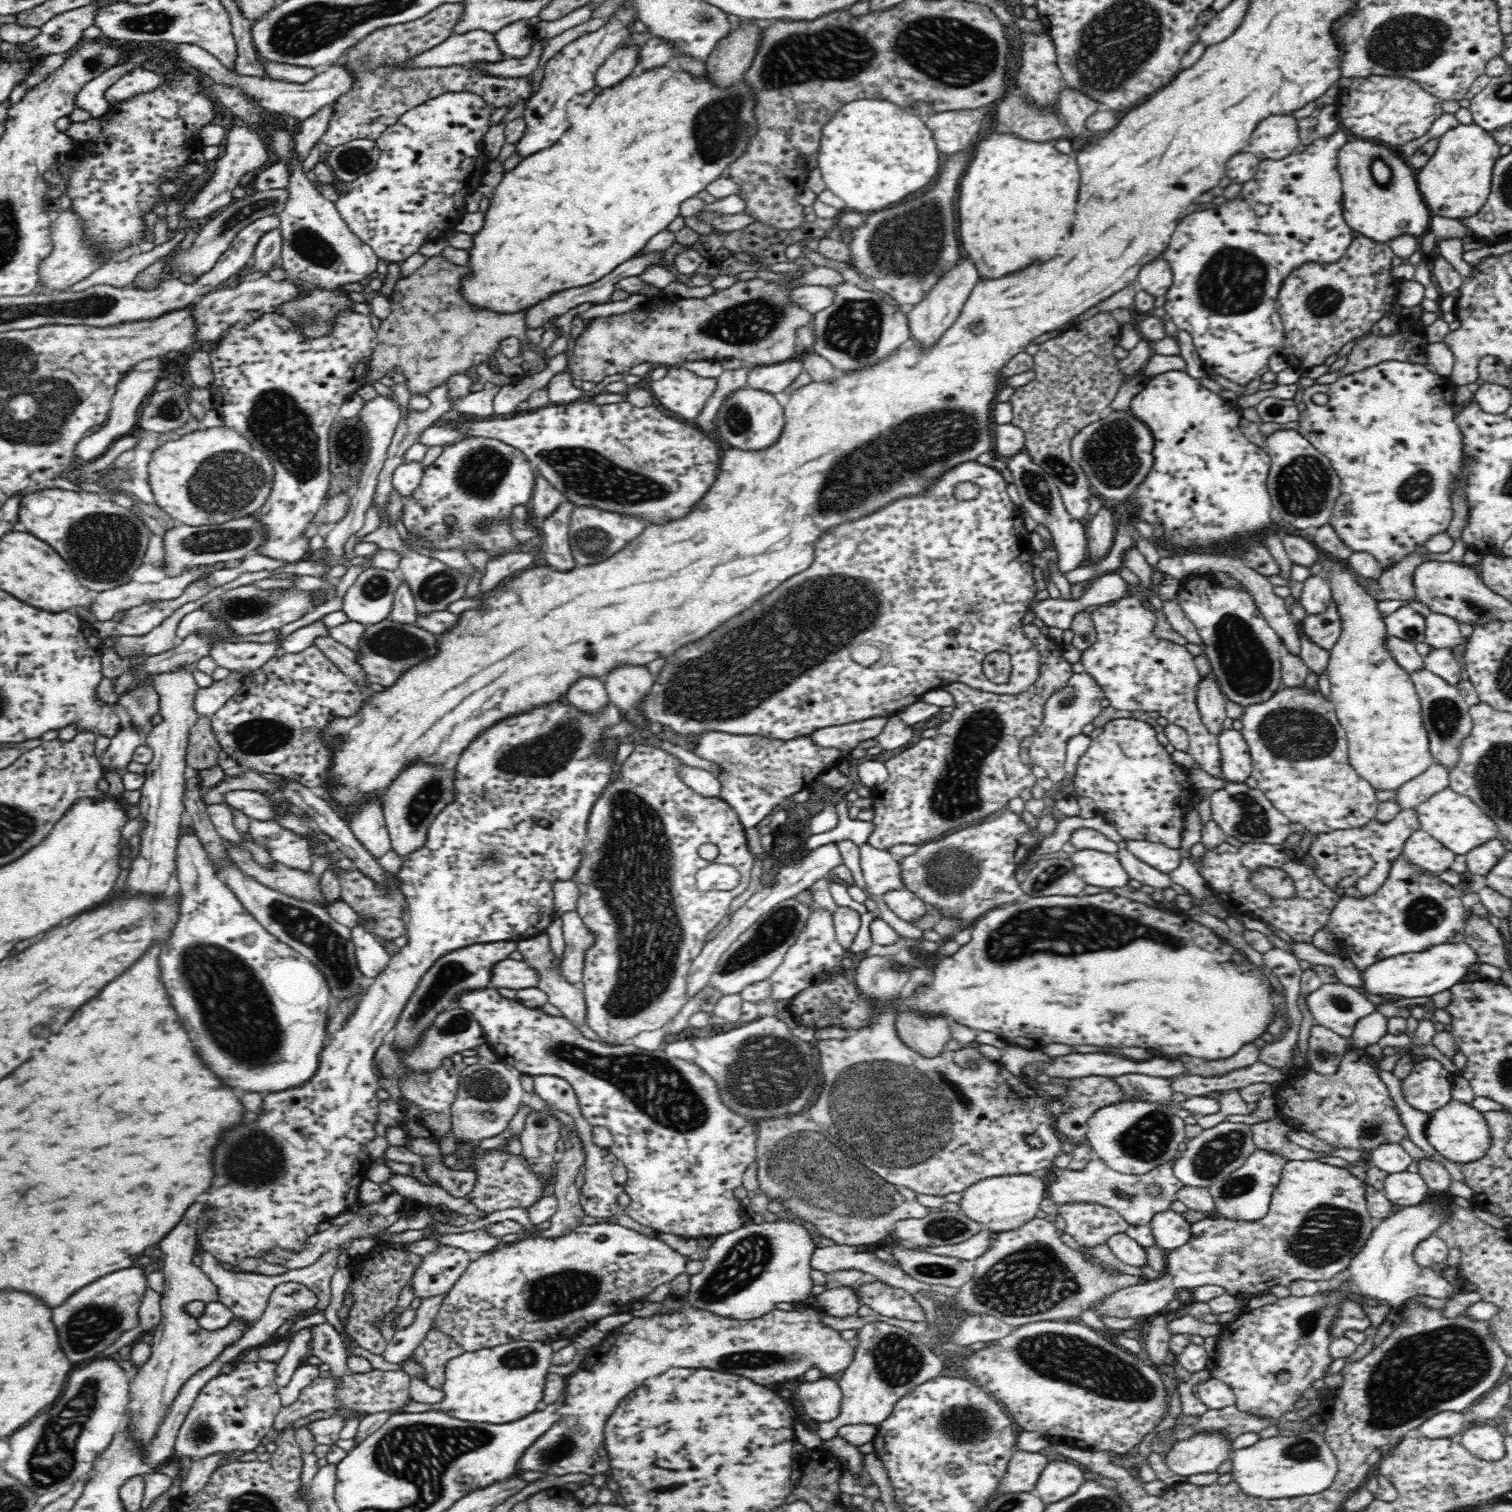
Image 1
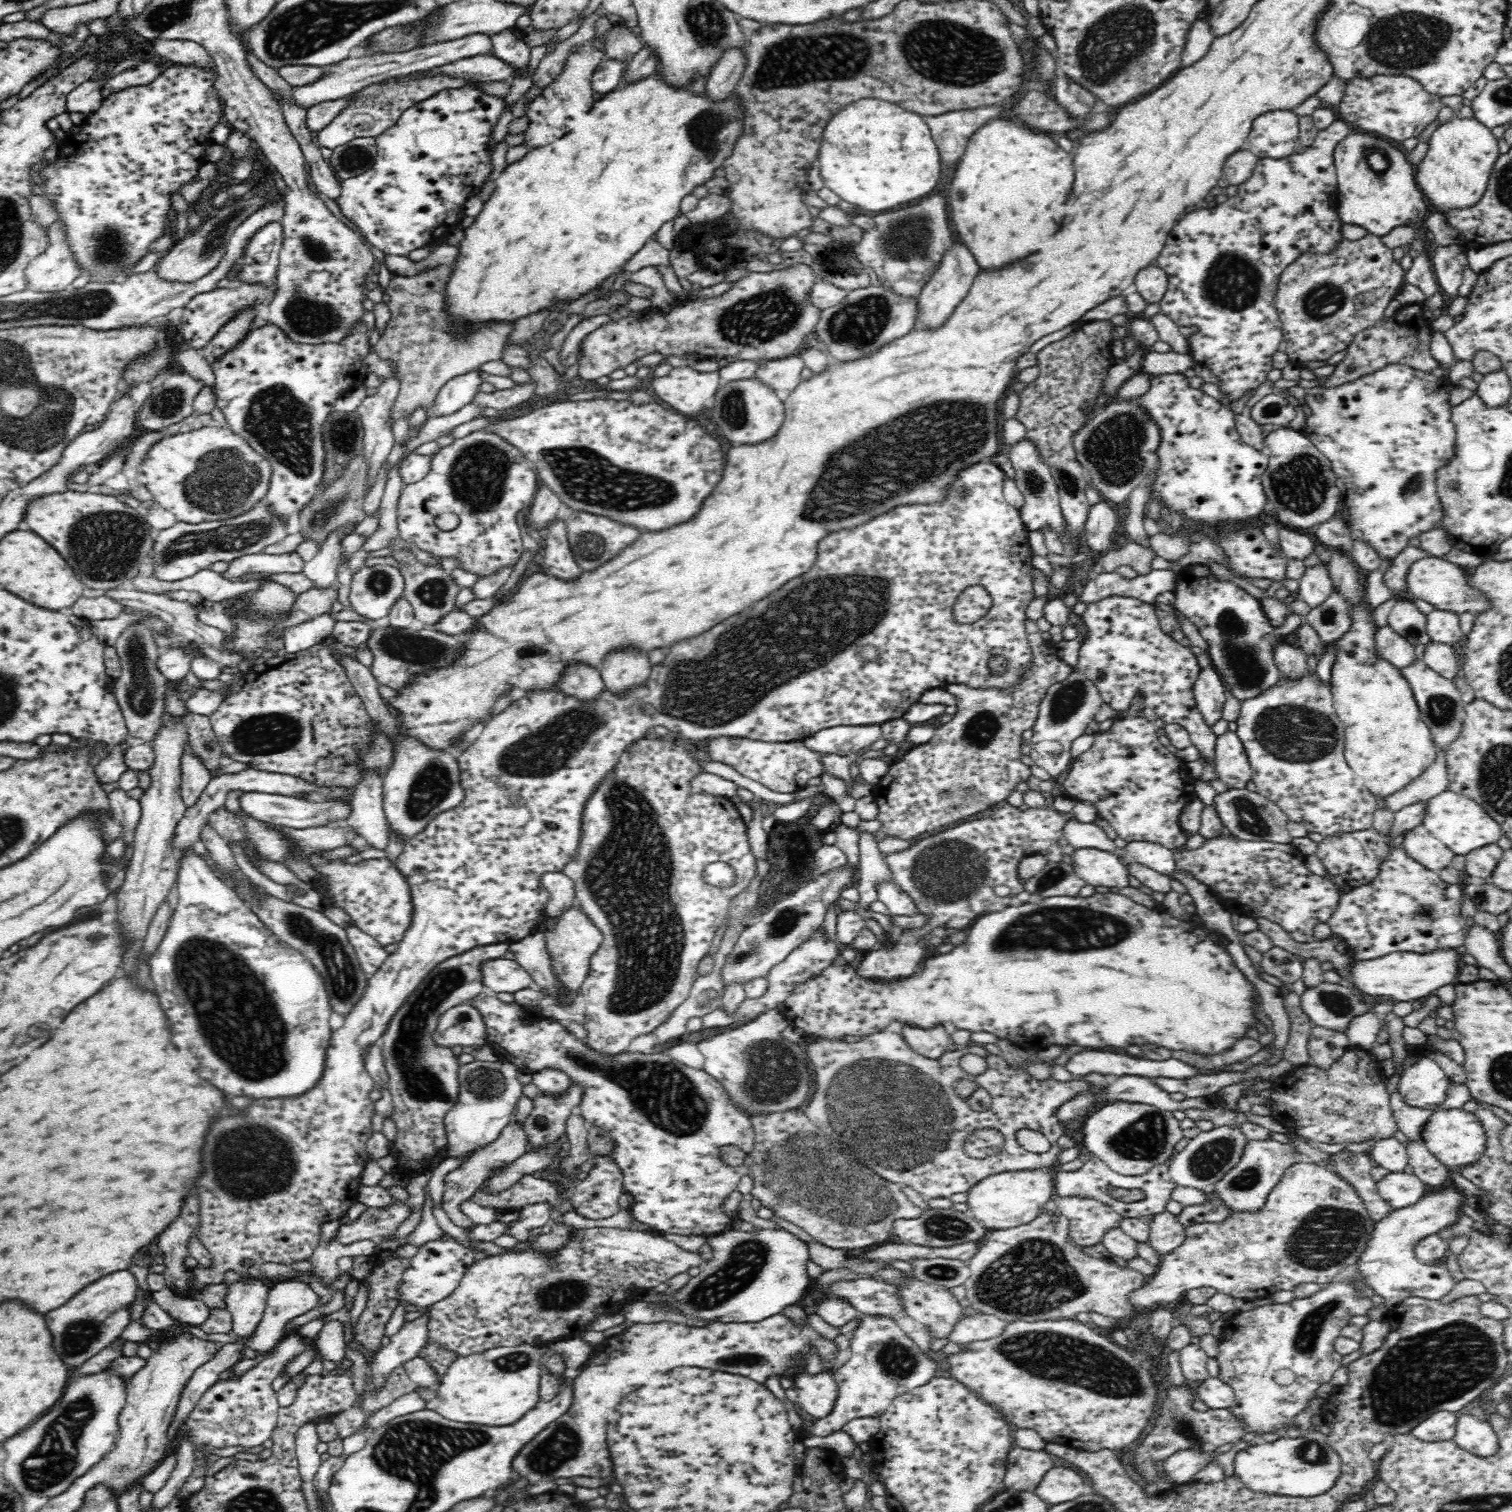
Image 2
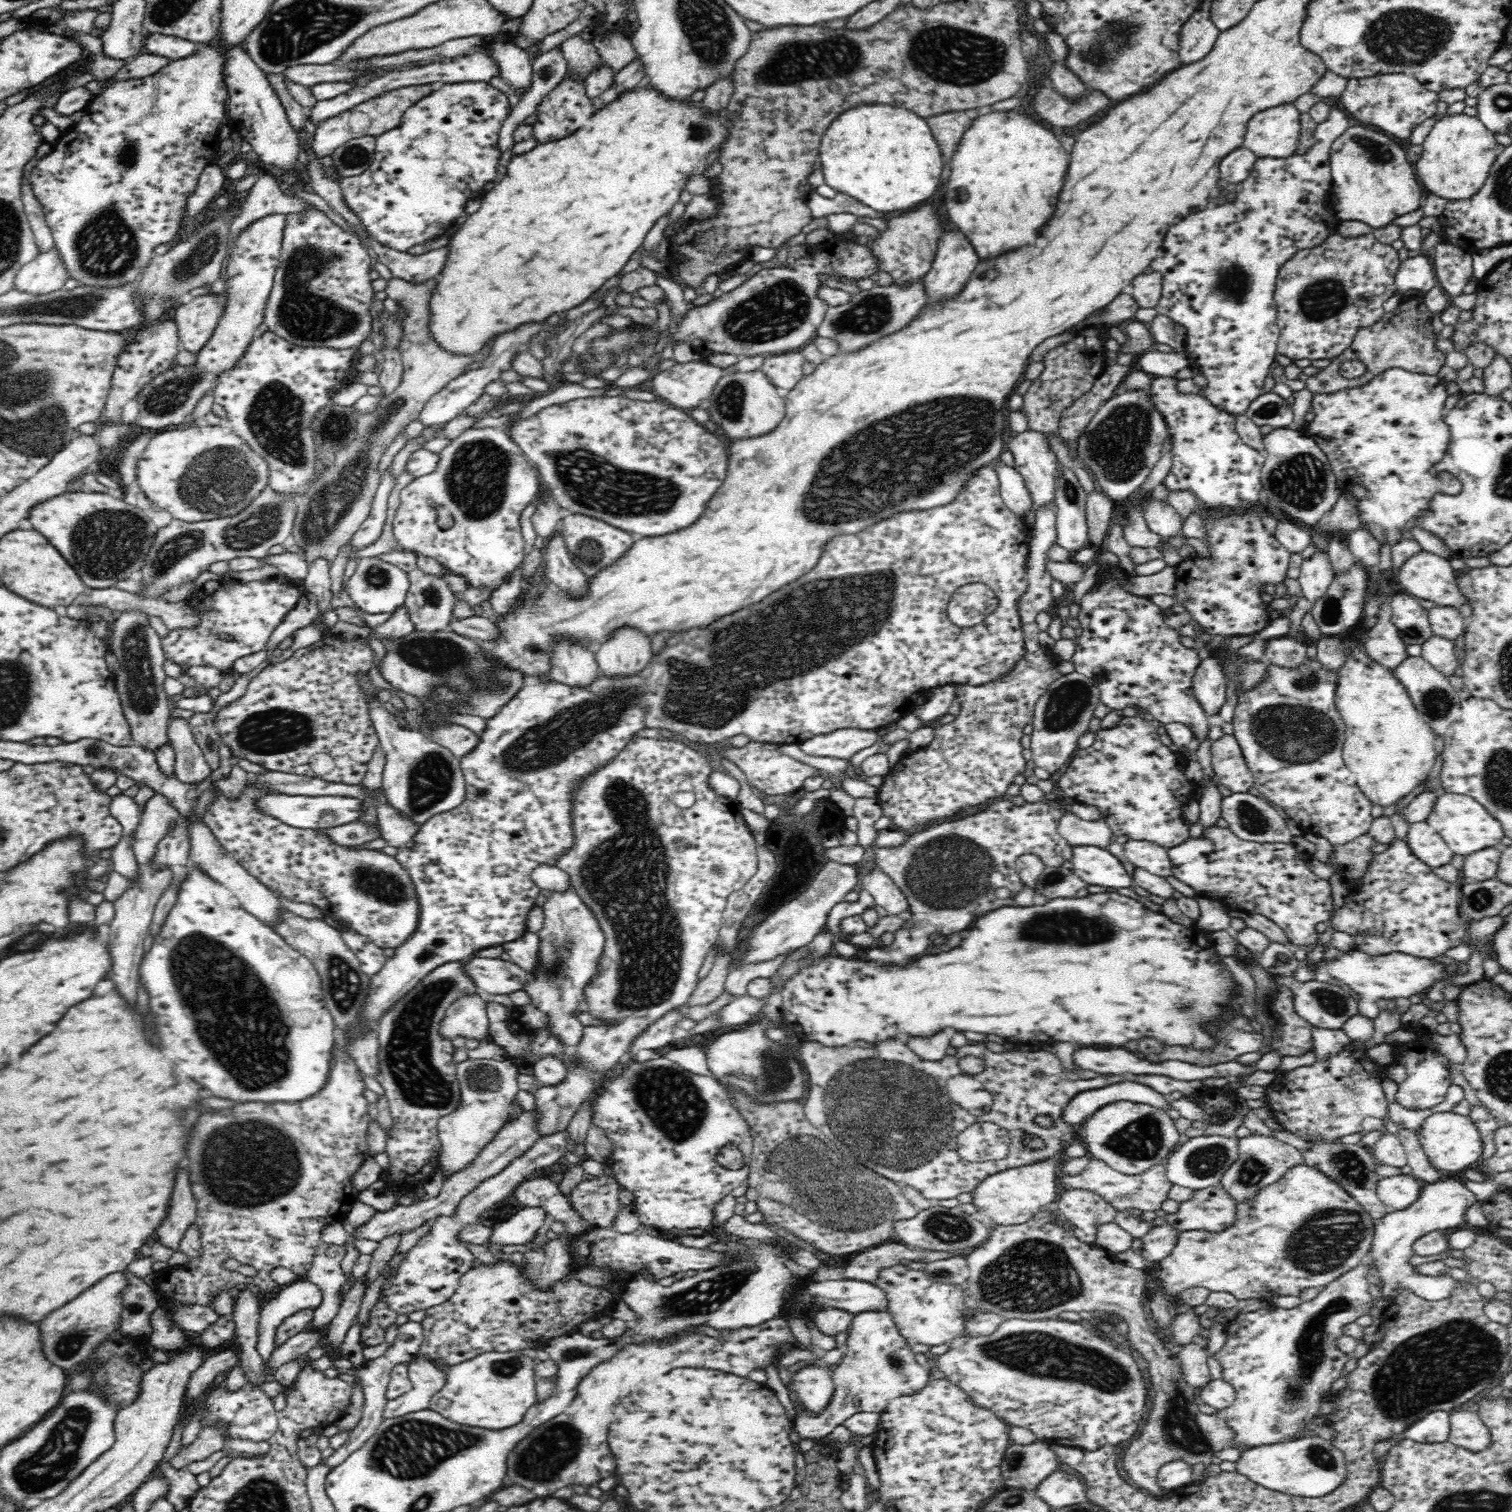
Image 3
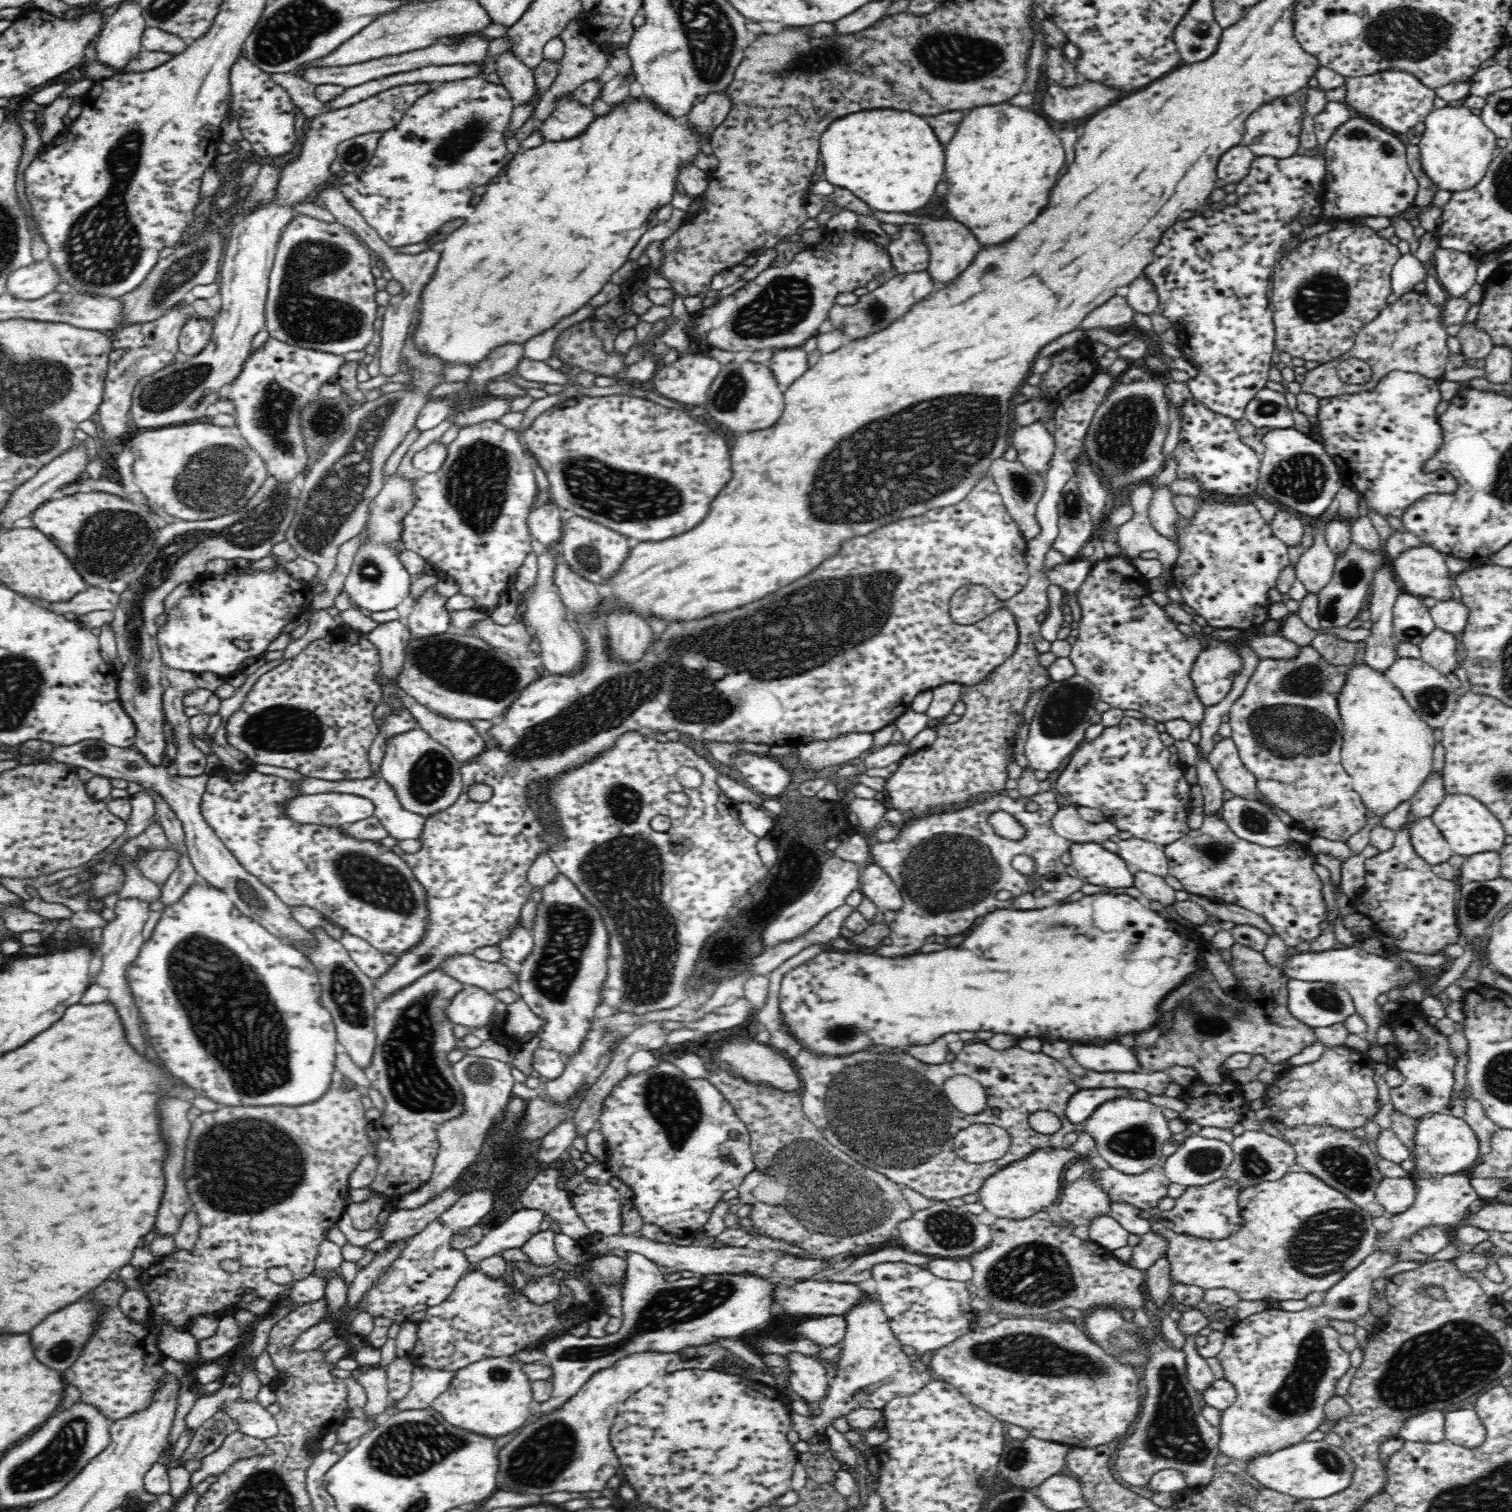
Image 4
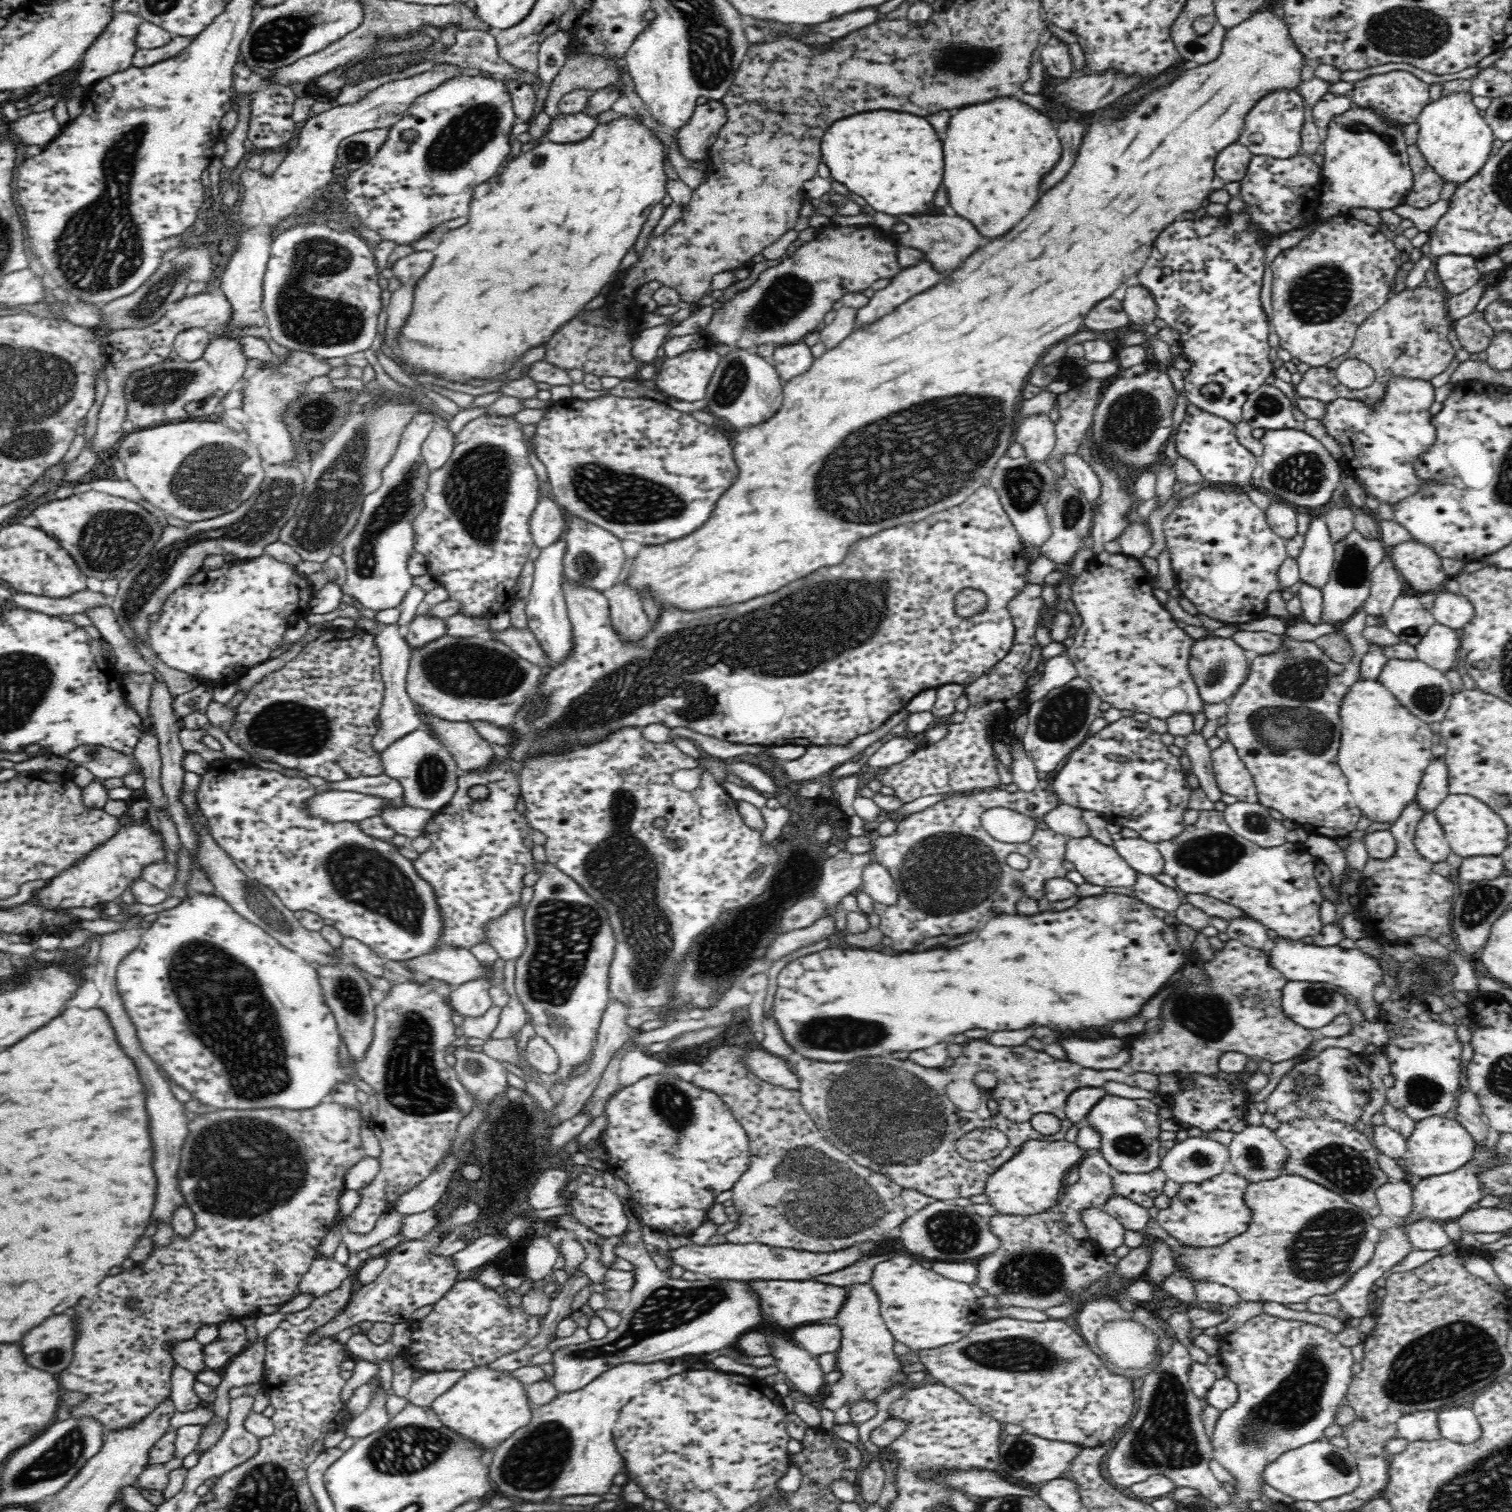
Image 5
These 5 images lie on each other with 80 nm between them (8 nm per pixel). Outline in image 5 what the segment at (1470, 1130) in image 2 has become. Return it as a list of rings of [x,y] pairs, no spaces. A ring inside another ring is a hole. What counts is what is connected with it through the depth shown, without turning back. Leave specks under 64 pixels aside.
[[[1441,1115],[1429,1116],[1417,1121],[1412,1134],[1407,1138],[1405,1159],[1408,1166],[1404,1170],[1414,1176],[1420,1176],[1420,1178],[1452,1173],[1474,1160],[1476,1146],[1474,1137],[1457,1119]]]

